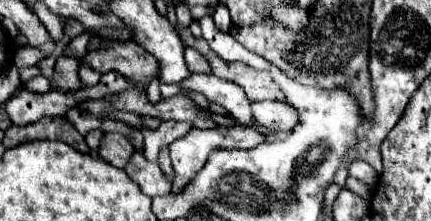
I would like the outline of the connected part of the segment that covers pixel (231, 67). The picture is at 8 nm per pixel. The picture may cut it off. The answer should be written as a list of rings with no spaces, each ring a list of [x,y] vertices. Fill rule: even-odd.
[[[175,23],[175,29],[179,31],[179,37],[183,41],[185,47],[193,47],[197,49],[209,63],[211,73],[225,79],[225,81],[233,81],[239,87],[245,89],[247,97],[251,101],[285,101],[285,95],[281,93],[281,89],[275,85],[275,81],[271,79],[271,75],[267,71],[255,71],[253,67],[245,65],[245,63],[229,63],[223,61],[209,45],[203,37],[193,37],[193,33],[189,31],[189,27]]]

